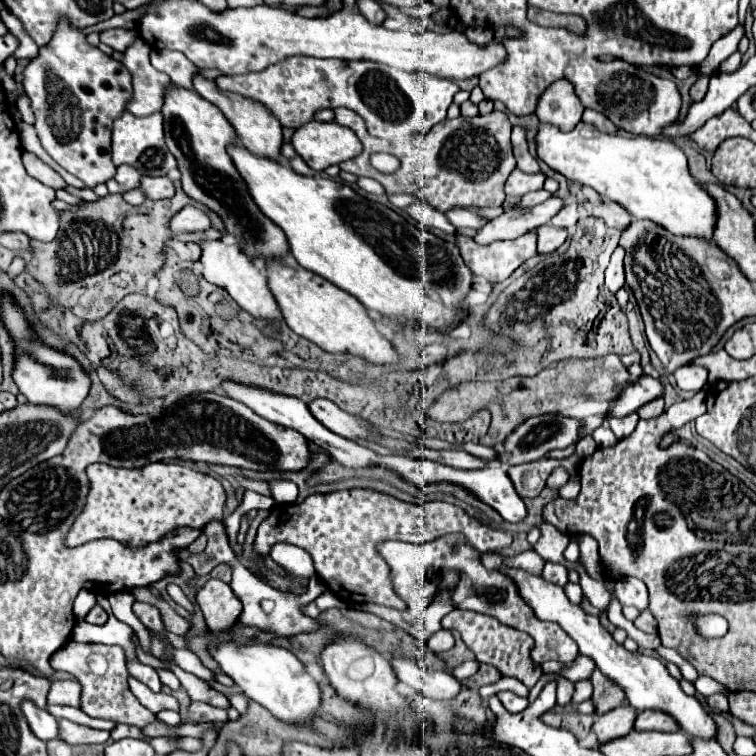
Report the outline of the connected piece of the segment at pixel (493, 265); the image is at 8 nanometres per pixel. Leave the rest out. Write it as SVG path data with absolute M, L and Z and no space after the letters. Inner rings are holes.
M527 232L513 242L497 242L495 246L477 246L467 238L457 238L463 260L473 274L485 276L489 282L507 280L525 260L537 254L537 232Z

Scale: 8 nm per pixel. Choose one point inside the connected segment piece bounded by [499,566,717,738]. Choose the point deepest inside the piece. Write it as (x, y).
(647, 684)

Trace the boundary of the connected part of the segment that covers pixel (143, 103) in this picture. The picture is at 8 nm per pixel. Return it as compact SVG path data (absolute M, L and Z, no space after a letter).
M137 38L121 60L121 64L133 76L133 98L127 102L127 110L135 116L149 116L159 112L163 104L163 90L171 82L167 74L151 66L149 54L151 46L147 46L142 38Z

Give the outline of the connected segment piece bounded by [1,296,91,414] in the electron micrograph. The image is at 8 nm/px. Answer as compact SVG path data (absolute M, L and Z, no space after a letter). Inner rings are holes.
M1 296L1 310L3 310L3 320L11 336L15 338L17 344L17 362L13 368L13 380L19 386L19 392L31 402L31 404L43 404L57 408L65 414L71 414L81 406L85 396L89 394L89 376L83 372L79 362L63 352L57 352L53 348L43 346L35 336L33 330L29 328L23 312L19 306L11 300L11 296Z

